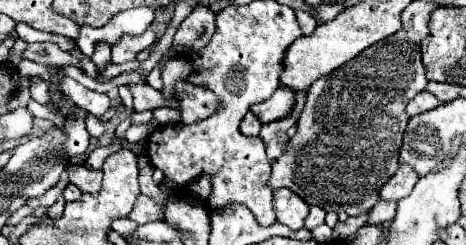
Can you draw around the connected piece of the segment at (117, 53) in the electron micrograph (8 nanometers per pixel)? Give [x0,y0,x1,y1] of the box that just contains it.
[111,24,155,64]

